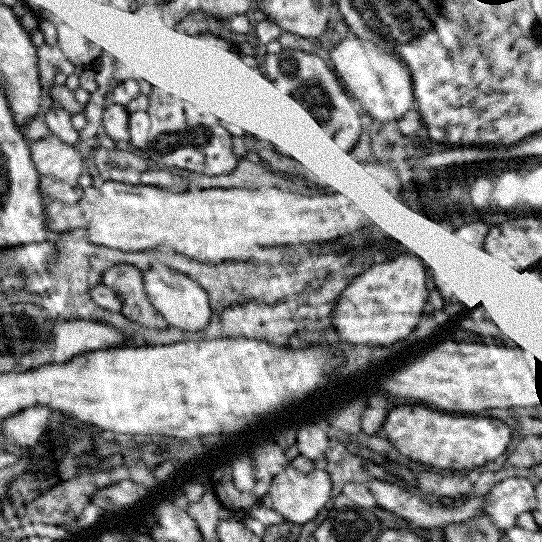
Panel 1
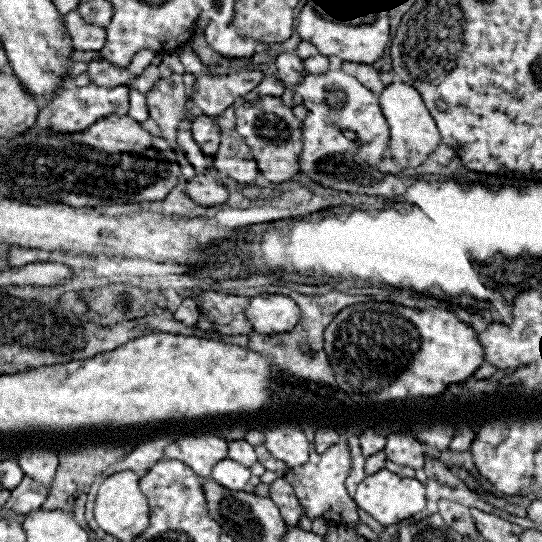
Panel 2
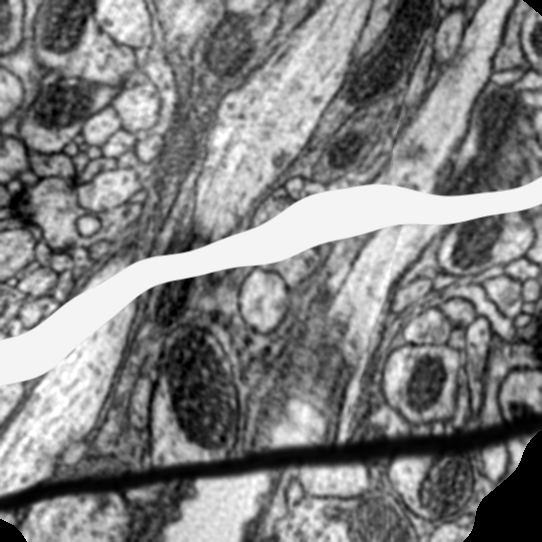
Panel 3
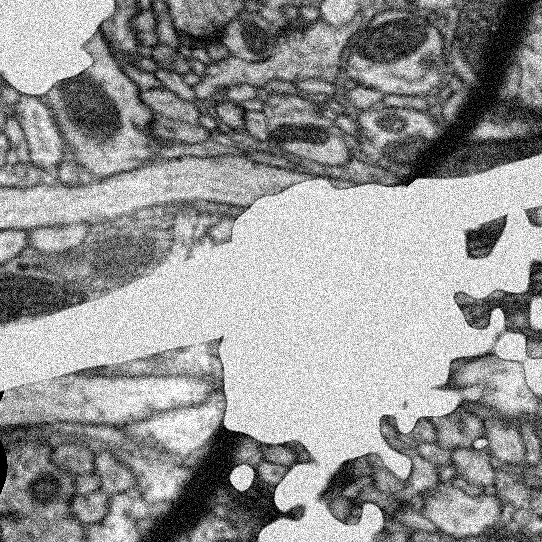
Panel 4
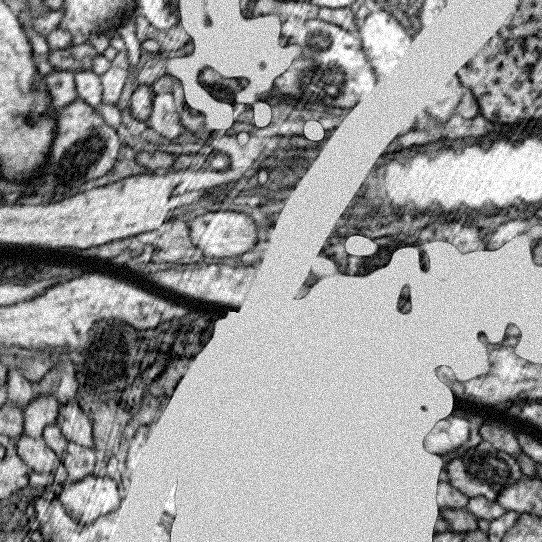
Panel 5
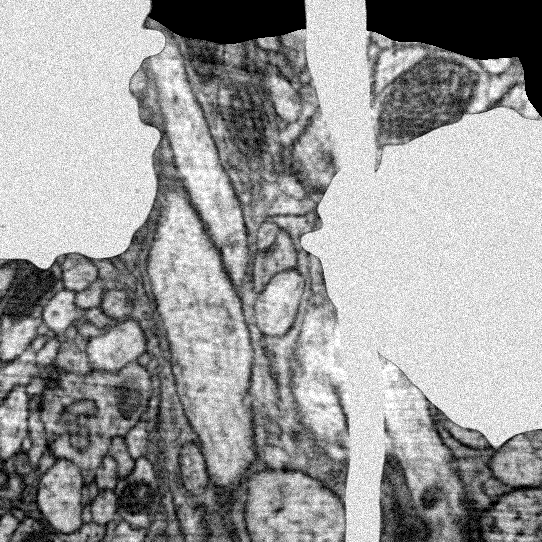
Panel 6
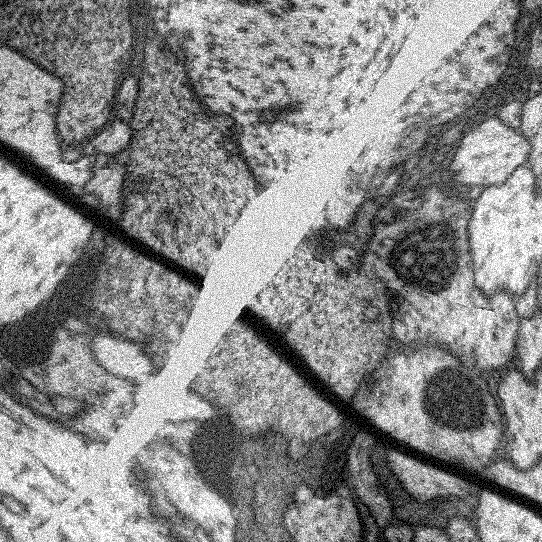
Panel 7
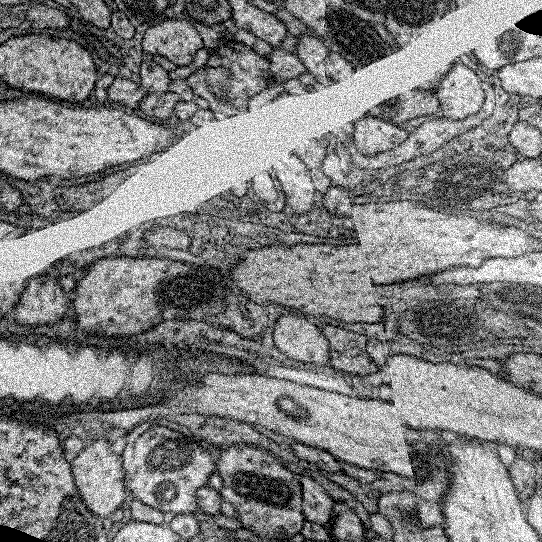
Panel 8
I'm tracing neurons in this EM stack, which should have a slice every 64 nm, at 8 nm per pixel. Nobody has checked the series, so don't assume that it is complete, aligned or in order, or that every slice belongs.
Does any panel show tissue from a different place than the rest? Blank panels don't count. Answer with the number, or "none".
7

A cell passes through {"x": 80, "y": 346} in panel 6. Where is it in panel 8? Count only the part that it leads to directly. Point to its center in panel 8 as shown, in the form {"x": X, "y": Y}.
{"x": 312, "y": 153}

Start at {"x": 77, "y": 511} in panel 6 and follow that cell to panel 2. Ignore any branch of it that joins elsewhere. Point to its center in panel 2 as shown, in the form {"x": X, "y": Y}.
{"x": 387, "y": 498}

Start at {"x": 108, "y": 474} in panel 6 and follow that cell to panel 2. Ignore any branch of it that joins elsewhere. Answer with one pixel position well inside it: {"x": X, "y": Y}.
{"x": 370, "y": 443}

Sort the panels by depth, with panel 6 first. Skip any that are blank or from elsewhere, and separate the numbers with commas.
6, 1, 4, 8, 5, 3, 2

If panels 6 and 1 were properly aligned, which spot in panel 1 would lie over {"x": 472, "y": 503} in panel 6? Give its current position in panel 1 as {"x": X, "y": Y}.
{"x": 420, "y": 145}

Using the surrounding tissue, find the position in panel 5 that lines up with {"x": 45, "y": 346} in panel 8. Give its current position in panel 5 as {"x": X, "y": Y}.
{"x": 514, "y": 199}

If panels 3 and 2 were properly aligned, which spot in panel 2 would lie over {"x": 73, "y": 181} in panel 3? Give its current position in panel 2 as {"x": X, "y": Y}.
{"x": 288, "y": 472}

